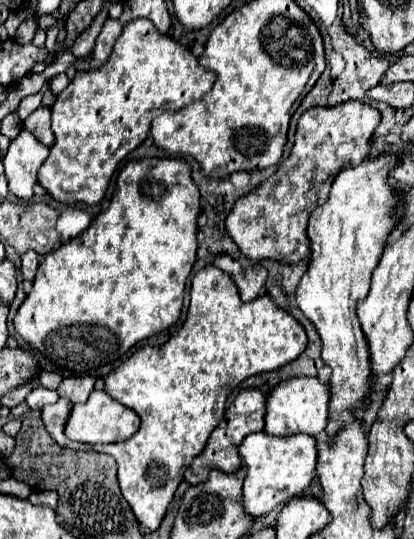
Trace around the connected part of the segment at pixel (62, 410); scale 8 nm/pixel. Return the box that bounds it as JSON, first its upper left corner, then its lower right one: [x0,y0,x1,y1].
[41,398,83,450]

